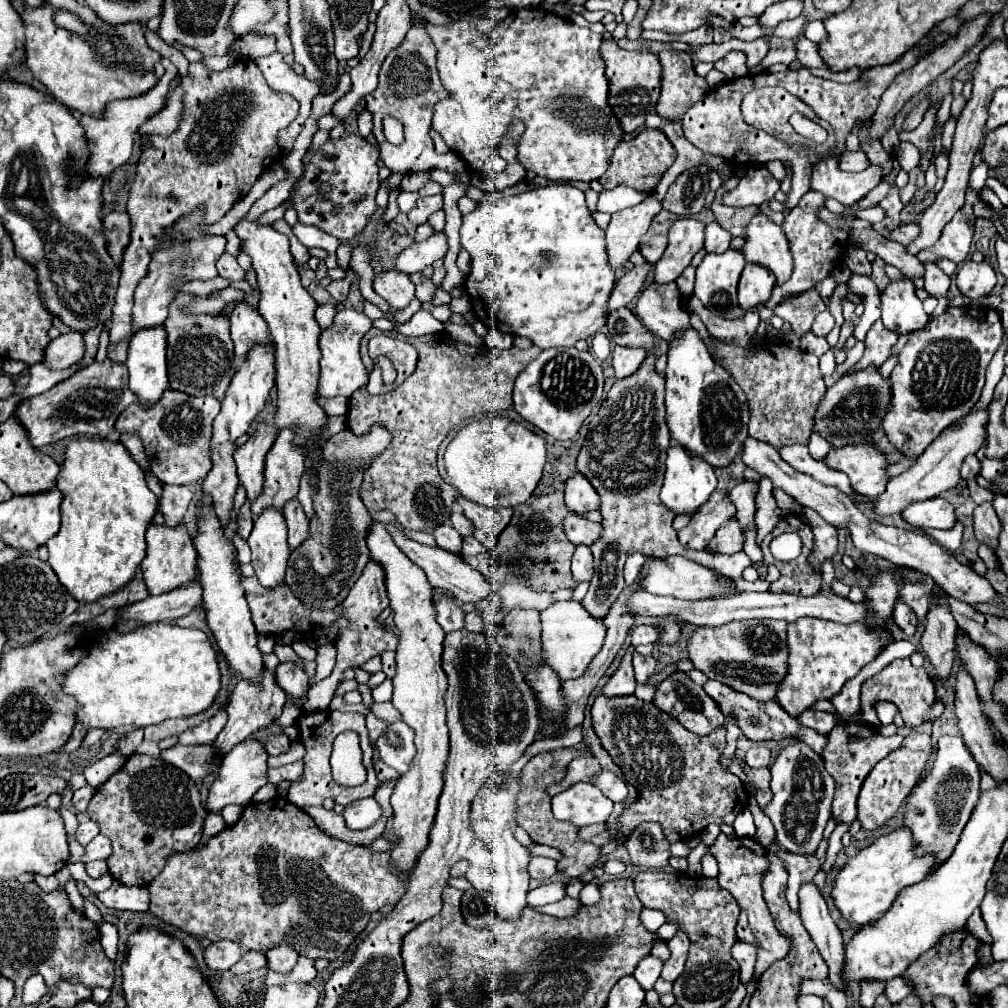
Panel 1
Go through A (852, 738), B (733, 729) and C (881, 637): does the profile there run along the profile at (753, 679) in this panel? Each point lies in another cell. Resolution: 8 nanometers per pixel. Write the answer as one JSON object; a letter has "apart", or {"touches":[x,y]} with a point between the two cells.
{"A":"apart","B":"apart","C":{"touches":[786,661]}}

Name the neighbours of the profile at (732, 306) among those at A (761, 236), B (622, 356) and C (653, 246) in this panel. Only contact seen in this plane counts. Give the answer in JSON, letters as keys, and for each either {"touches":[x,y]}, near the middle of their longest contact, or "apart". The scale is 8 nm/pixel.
{"A":{"touches":[743,255]},"B":"apart","C":"apart"}

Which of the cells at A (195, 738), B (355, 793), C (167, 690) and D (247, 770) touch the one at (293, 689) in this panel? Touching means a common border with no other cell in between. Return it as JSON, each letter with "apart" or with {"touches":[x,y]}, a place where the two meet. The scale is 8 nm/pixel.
{"A":"apart","B":{"touches":[297,697]},"C":"apart","D":"apart"}

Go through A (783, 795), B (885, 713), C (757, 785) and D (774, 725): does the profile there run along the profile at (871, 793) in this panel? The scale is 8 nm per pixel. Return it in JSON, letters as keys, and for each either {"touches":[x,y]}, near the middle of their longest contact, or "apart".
{"A":"apart","B":"apart","C":"apart","D":"apart"}

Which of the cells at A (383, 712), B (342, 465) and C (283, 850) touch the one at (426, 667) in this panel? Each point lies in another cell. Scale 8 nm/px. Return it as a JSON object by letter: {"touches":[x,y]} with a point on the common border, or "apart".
{"A":{"touches":[397,709]},"B":{"touches":[365,541]},"C":{"touches":[391,869]}}

